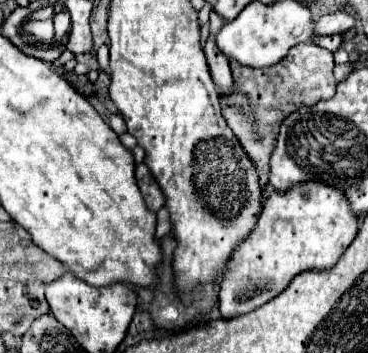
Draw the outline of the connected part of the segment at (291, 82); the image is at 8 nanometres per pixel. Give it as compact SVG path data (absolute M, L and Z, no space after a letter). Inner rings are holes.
M313 43L293 47L283 61L273 65L273 69L249 69L237 61L231 61L235 87L229 95L221 95L223 117L253 165L257 165L261 191L265 191L269 181L269 153L273 153L273 141L277 139L281 121L303 105L315 105L321 99L333 97L337 85L333 67L333 53ZM229 107L237 107L237 111L225 111Z

